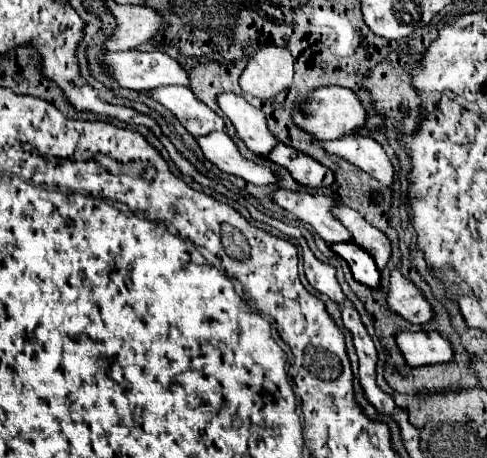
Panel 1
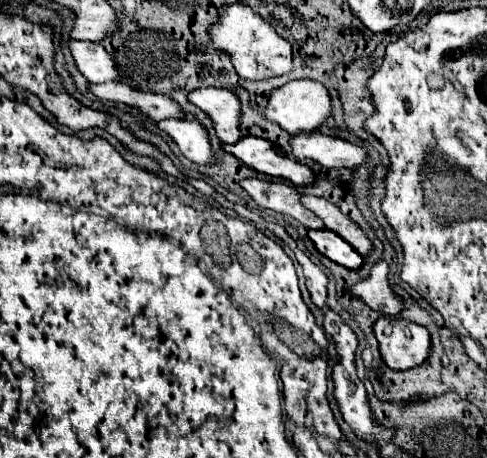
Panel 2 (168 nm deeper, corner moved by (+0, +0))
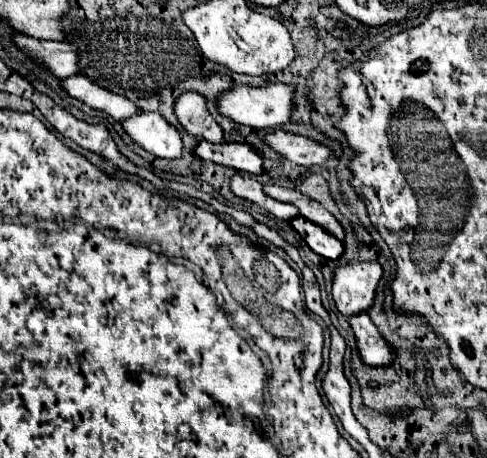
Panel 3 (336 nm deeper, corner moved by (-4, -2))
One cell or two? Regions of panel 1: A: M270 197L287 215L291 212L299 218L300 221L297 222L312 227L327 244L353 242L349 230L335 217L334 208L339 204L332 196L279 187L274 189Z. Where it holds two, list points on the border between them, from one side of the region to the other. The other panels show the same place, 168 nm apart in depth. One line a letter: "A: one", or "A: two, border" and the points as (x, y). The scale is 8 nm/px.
A: one

